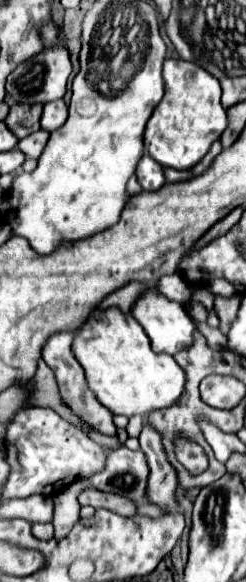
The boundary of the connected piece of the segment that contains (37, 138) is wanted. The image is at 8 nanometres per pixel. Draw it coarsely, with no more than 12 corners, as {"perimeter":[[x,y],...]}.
{"perimeter":[[49,132],[29,134],[17,144],[27,158],[37,160],[43,152]]}

